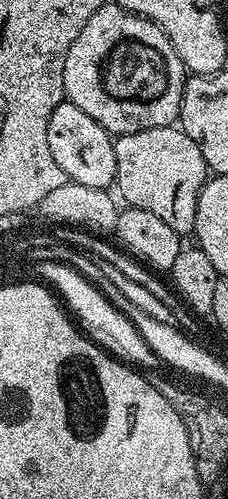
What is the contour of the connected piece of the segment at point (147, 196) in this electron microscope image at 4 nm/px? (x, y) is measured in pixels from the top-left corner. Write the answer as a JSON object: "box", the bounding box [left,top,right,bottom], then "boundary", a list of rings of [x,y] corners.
{"box":[113,124,207,234],"boundary":[[[172,124],[120,134],[113,146],[117,160],[115,189],[121,192],[120,200],[125,200],[124,204],[130,209],[151,211],[151,215],[163,219],[171,231],[192,234],[199,191],[207,180],[203,151],[195,147],[195,139]]]}

